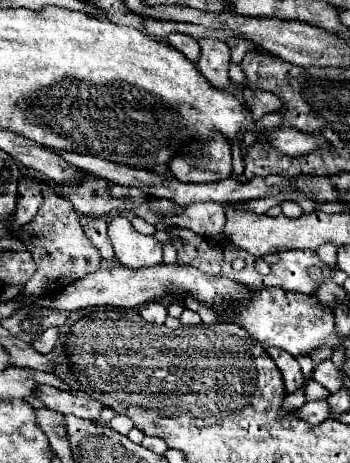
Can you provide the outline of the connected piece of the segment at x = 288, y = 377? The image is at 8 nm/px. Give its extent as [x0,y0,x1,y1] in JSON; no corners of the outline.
[267,348,305,394]

